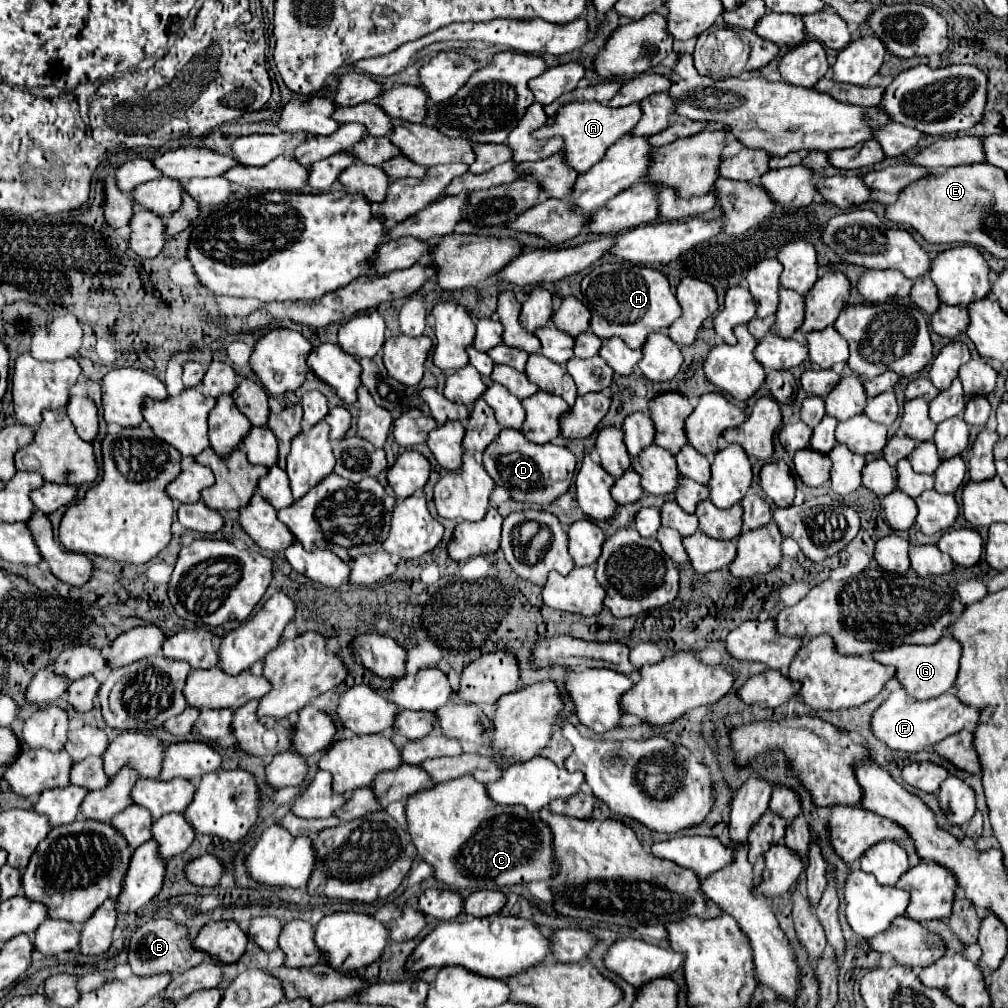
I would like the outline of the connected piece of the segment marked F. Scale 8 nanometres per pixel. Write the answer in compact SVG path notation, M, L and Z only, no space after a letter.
M898 689L888 695L888 699L872 713L872 733L876 739L880 739L886 747L894 751L914 753L932 747L940 739L946 739L948 735L962 731L962 729L974 729L978 723L980 711L974 707L968 707L958 701L956 695L944 693L926 701L912 701L904 689Z

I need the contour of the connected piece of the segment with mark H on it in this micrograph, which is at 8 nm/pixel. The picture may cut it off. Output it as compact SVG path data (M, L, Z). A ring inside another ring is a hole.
M606 261L596 265L582 279L582 295L592 313L590 329L600 339L620 337L632 349L642 349L650 333L668 329L682 315L676 295L660 271L626 261Z

